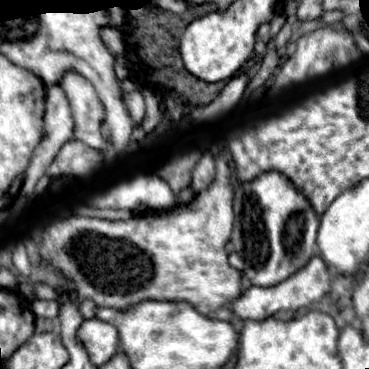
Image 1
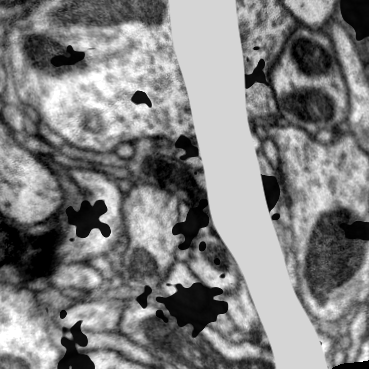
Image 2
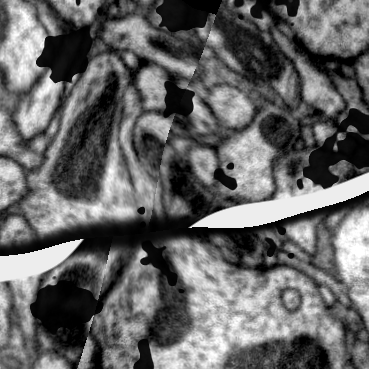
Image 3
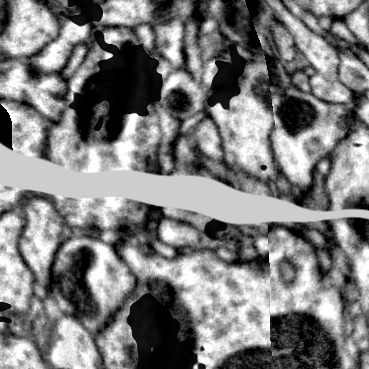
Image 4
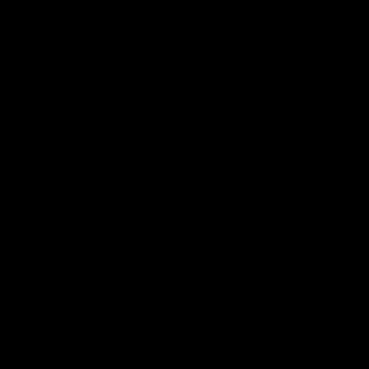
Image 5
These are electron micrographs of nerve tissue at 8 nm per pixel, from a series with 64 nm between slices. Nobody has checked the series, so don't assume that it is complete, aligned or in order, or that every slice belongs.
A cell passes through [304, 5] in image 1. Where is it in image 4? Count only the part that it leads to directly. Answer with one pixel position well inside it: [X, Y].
[361, 332]

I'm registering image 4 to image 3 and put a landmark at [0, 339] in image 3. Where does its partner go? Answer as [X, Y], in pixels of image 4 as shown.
[21, 305]

